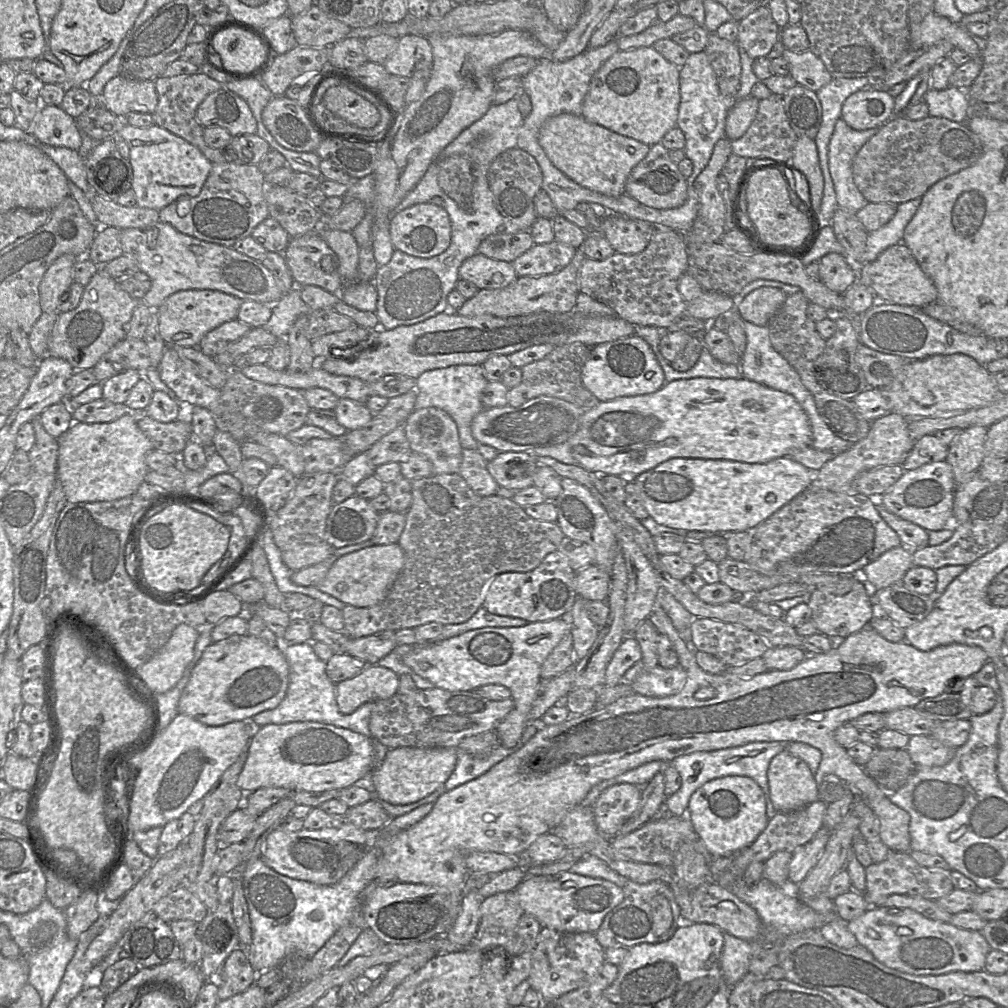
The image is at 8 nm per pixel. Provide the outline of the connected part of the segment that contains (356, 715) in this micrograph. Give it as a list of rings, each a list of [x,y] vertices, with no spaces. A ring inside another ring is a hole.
[[[312,642],[282,646],[281,651],[289,668],[289,684],[286,695],[276,708],[260,712],[252,717],[250,721],[255,728],[269,724],[320,722],[371,737],[369,720],[375,702],[364,703],[351,714],[341,713],[336,702],[335,684],[328,678],[326,663],[316,655]]]

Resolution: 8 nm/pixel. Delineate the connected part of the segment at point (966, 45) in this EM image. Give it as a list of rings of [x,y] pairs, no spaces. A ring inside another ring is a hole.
[[[935,12],[928,14],[919,24],[911,24],[910,47],[921,49],[946,41],[963,50],[974,59],[981,59],[982,51],[960,23],[953,23]]]

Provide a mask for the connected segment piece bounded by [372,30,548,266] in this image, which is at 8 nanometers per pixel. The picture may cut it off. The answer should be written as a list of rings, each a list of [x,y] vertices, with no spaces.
[[[506,30],[489,35],[440,35],[426,37],[433,52],[431,75],[421,98],[405,105],[397,111],[393,127],[388,136],[378,145],[376,167],[374,170],[375,199],[373,223],[373,252],[379,266],[386,265],[395,250],[390,236],[390,220],[399,203],[418,184],[437,155],[452,142],[464,129],[485,115],[493,105],[496,80],[494,69],[506,61],[518,56],[528,56],[541,60],[548,56],[548,51],[531,33],[526,30]]]

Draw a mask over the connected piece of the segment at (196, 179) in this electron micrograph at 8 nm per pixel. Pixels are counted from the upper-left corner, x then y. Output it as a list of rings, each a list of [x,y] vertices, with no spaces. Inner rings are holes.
[[[129,124],[118,132],[129,146],[132,189],[137,206],[160,211],[181,196],[197,196],[208,178],[212,163],[194,145],[170,131],[153,124],[139,128]]]

